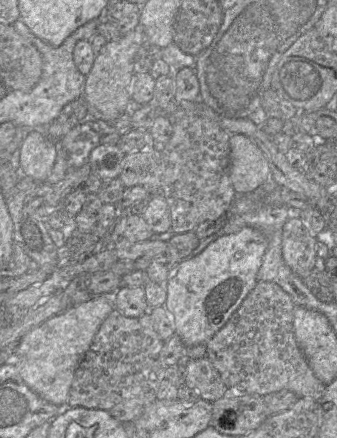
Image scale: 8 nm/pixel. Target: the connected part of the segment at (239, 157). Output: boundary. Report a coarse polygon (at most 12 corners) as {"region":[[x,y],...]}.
{"region":[[230,136],[230,179],[251,194],[271,176],[247,136]]}

